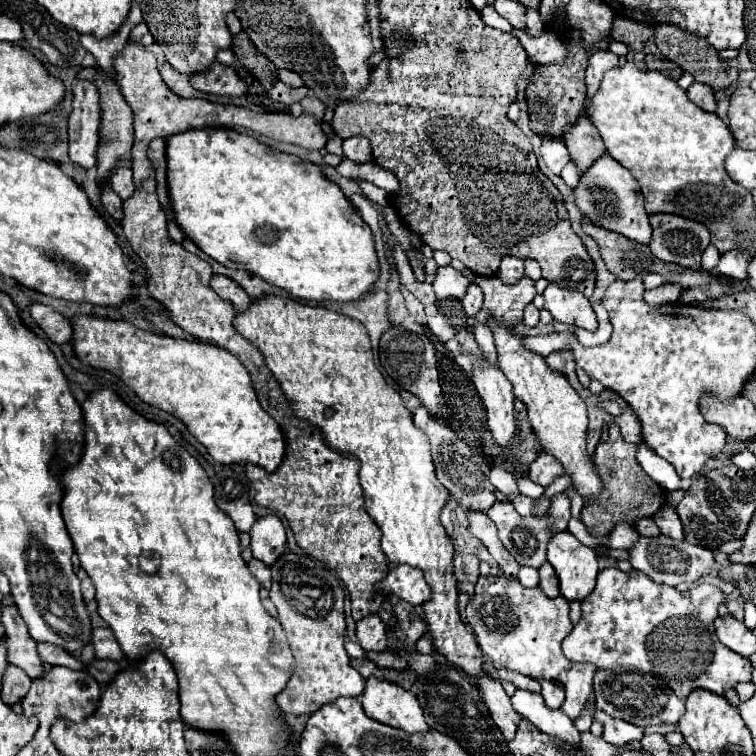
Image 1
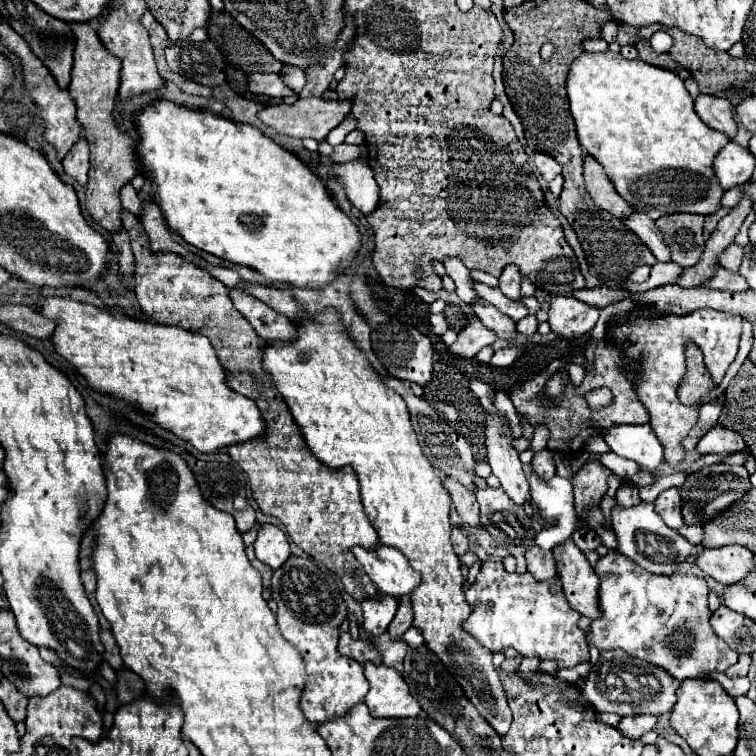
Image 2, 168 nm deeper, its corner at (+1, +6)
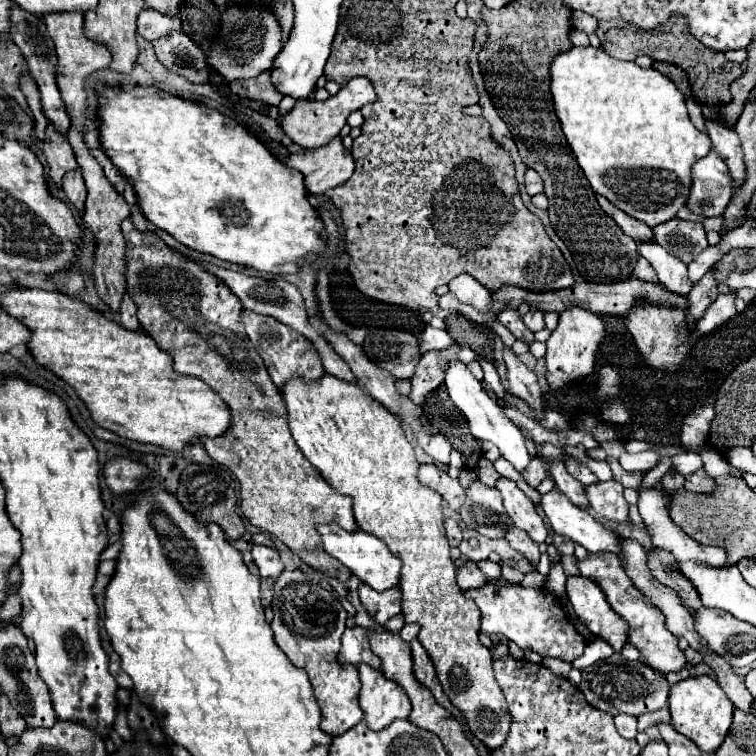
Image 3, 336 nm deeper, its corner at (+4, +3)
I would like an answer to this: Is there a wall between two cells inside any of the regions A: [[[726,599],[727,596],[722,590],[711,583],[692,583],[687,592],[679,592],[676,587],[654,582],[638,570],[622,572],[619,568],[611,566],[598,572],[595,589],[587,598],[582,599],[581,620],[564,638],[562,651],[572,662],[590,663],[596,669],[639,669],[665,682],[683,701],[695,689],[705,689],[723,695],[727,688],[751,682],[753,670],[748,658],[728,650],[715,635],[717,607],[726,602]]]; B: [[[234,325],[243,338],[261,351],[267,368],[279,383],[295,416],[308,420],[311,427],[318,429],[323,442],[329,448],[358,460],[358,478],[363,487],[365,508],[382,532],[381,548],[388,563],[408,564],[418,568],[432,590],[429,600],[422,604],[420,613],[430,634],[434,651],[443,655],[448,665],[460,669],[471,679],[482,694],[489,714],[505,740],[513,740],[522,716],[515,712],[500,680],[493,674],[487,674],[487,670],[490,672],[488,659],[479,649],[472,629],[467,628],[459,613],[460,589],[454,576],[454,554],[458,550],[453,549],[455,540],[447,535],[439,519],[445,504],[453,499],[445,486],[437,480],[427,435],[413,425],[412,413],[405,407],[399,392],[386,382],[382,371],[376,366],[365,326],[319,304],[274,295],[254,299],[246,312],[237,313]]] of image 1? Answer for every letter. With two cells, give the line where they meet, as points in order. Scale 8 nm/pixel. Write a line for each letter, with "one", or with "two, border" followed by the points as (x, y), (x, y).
A: one
B: one

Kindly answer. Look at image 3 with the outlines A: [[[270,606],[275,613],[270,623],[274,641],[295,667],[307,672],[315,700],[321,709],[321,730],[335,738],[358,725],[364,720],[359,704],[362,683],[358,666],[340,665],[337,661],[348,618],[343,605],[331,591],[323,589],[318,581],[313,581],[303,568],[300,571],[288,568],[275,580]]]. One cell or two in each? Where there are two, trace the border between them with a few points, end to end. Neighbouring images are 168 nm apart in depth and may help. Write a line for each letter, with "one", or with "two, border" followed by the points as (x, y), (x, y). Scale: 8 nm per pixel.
A: one

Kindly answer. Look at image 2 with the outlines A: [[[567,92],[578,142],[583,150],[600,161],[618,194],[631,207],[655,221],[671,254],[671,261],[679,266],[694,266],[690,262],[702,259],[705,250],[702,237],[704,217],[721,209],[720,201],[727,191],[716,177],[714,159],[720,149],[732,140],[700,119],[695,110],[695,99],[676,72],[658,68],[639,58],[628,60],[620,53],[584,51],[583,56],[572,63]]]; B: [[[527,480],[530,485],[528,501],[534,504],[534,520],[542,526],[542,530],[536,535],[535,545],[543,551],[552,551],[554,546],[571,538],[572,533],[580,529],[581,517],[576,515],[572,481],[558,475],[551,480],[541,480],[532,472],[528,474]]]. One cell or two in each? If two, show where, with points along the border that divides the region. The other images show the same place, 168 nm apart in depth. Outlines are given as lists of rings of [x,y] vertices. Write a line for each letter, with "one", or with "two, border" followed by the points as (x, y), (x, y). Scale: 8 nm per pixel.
A: two, border (704, 216), (696, 213), (676, 212), (661, 215), (654, 220)
B: one

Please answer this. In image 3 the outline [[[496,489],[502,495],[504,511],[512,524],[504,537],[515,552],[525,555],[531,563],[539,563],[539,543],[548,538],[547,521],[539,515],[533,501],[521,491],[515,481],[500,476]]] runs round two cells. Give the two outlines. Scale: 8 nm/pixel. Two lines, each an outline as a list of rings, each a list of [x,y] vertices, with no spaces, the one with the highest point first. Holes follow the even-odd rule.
[[[500,476],[496,489],[502,495],[504,511],[511,519],[512,525],[525,531],[532,542],[537,544],[546,542],[548,538],[547,521],[539,515],[533,501],[521,491],[517,483]]]
[[[510,524],[507,531],[504,532],[504,537],[509,542],[510,547],[515,549],[515,552],[525,555],[526,559],[531,563],[539,563],[539,545],[532,542],[528,535],[525,534],[525,531],[521,531],[518,527]]]

